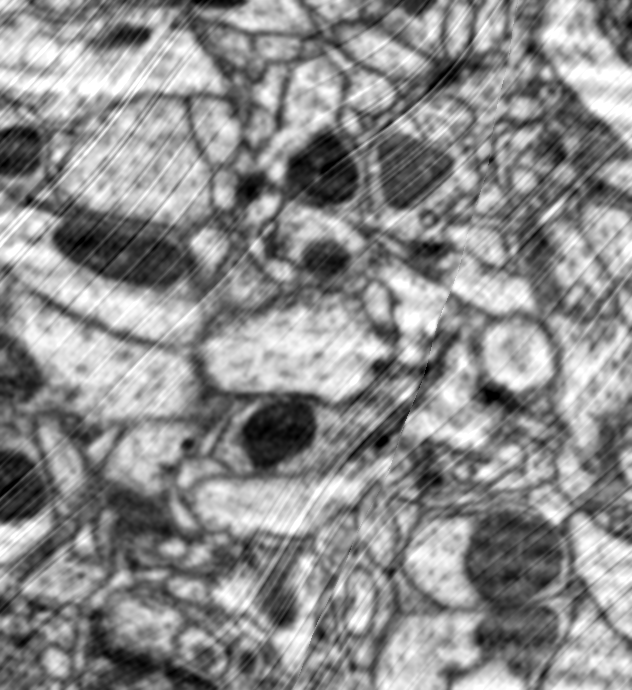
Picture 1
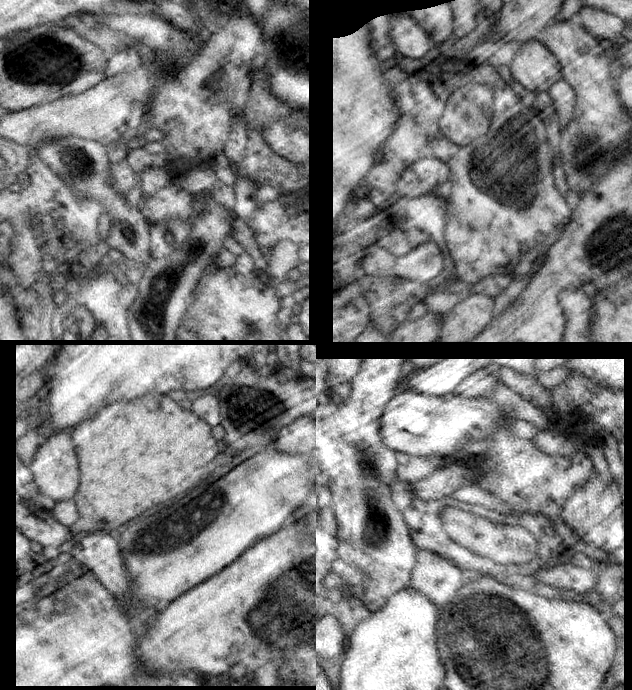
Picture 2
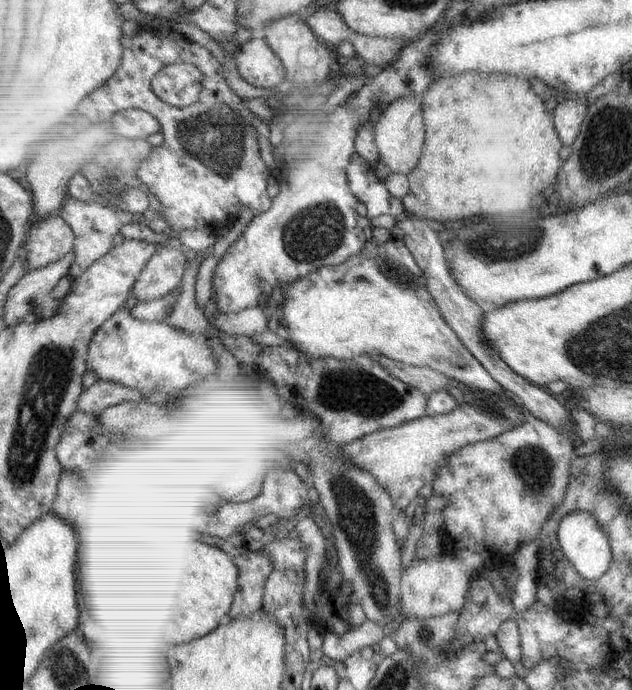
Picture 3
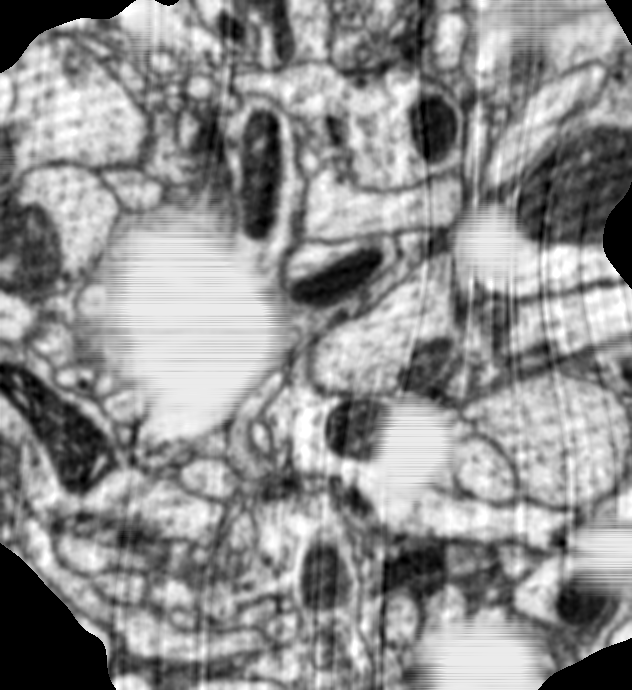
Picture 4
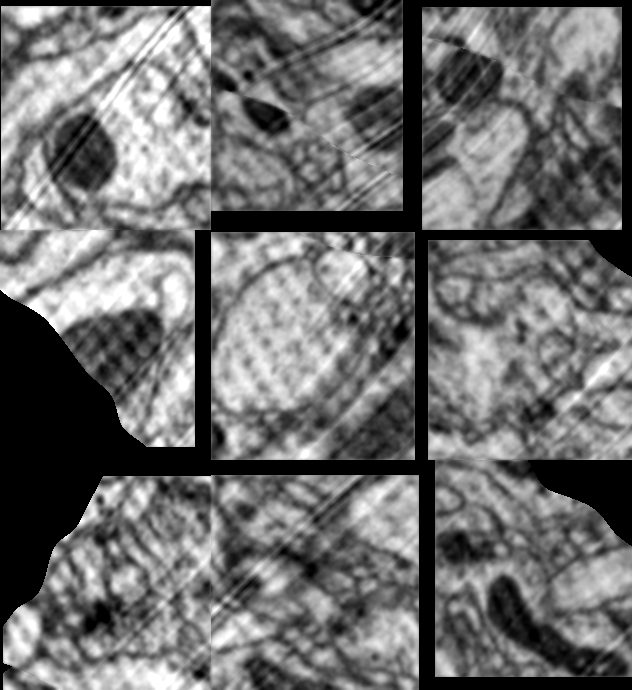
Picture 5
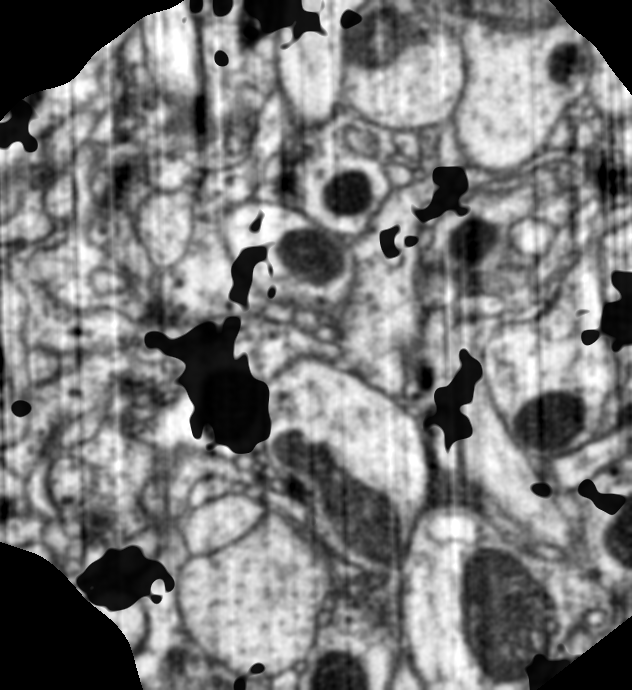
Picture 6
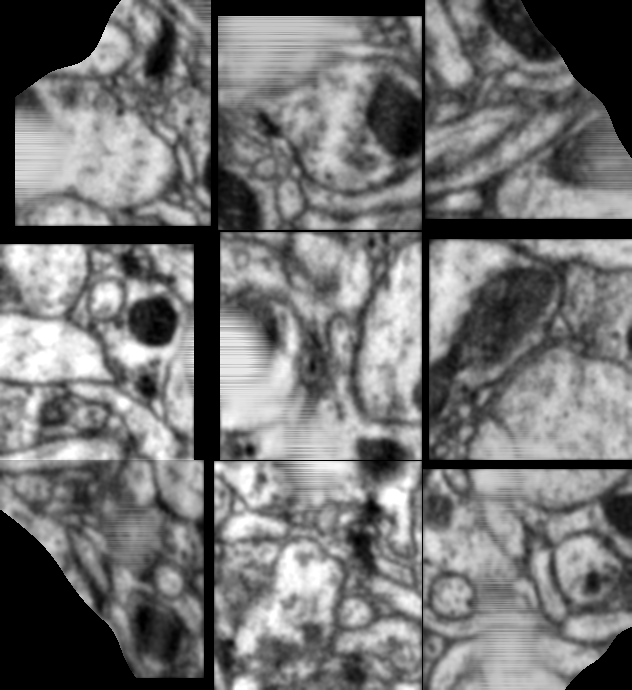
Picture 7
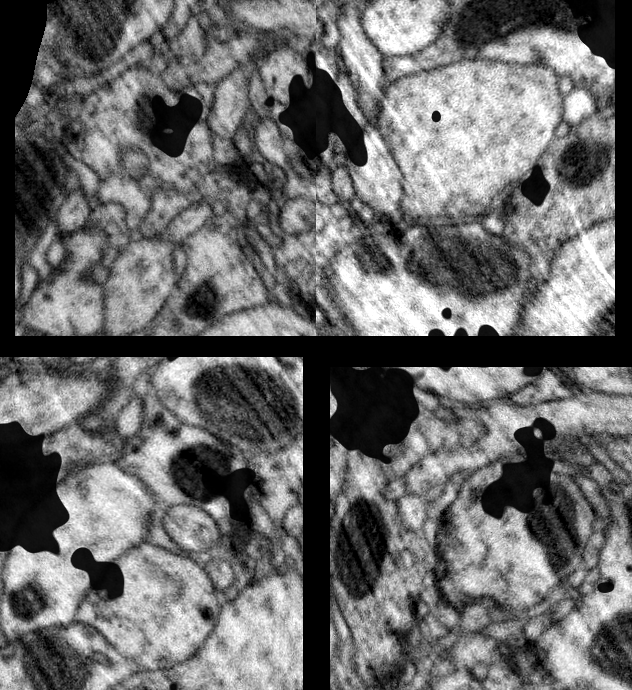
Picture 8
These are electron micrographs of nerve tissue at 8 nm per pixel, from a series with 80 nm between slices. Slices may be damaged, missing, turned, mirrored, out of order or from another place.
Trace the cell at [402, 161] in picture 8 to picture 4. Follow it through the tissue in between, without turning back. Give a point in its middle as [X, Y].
[566, 433]

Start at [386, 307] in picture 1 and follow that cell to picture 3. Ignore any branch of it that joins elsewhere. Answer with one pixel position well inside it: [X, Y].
[253, 322]

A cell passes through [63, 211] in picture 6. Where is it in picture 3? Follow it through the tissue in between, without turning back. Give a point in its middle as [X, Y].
[52, 239]

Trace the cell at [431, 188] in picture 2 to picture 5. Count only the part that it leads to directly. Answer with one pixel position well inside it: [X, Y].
[456, 289]

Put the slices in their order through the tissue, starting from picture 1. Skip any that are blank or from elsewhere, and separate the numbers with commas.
1, 2, 3, 4, 5, 6, 7, 8

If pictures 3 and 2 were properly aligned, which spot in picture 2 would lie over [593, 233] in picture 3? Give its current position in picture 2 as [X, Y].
[262, 481]

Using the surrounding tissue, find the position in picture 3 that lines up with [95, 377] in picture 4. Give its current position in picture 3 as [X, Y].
[88, 432]

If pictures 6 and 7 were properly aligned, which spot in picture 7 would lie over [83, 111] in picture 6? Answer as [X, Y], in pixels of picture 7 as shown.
[82, 544]

